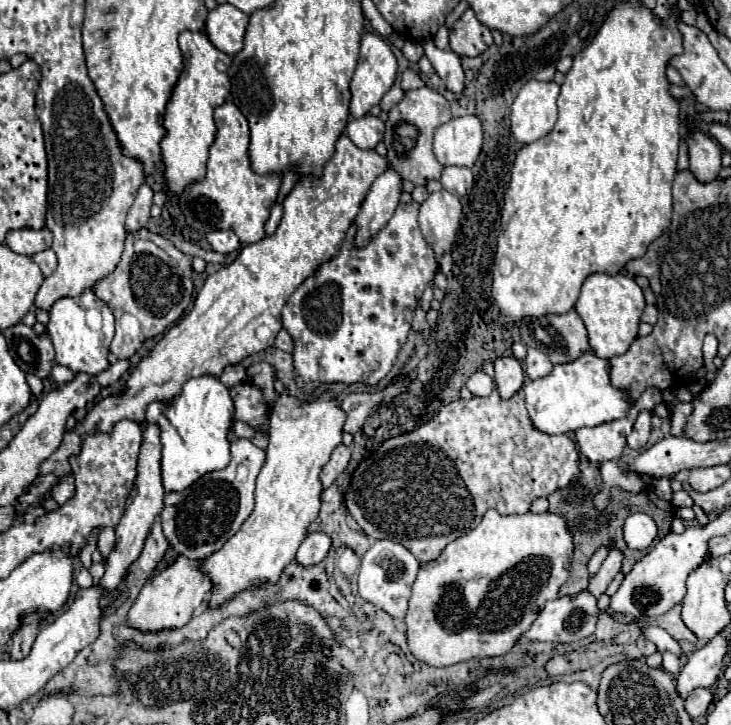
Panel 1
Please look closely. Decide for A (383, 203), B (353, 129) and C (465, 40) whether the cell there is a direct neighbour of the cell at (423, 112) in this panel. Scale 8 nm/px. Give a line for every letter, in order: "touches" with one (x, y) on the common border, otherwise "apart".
A: touches (396, 171)
B: touches (384, 131)
C: apart

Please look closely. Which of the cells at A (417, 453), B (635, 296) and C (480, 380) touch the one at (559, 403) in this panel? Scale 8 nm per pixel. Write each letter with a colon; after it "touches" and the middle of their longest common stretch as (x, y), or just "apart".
A: touches (534, 424)
B: touches (598, 355)
C: apart

